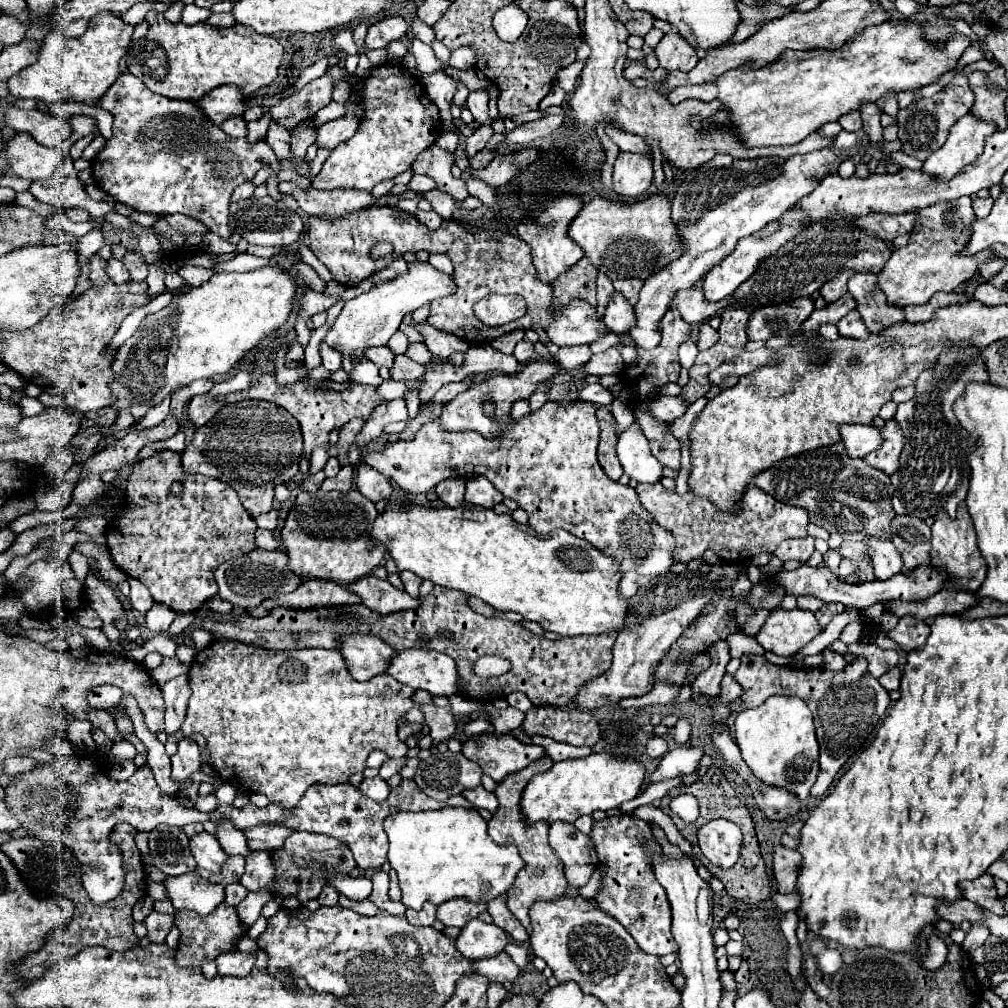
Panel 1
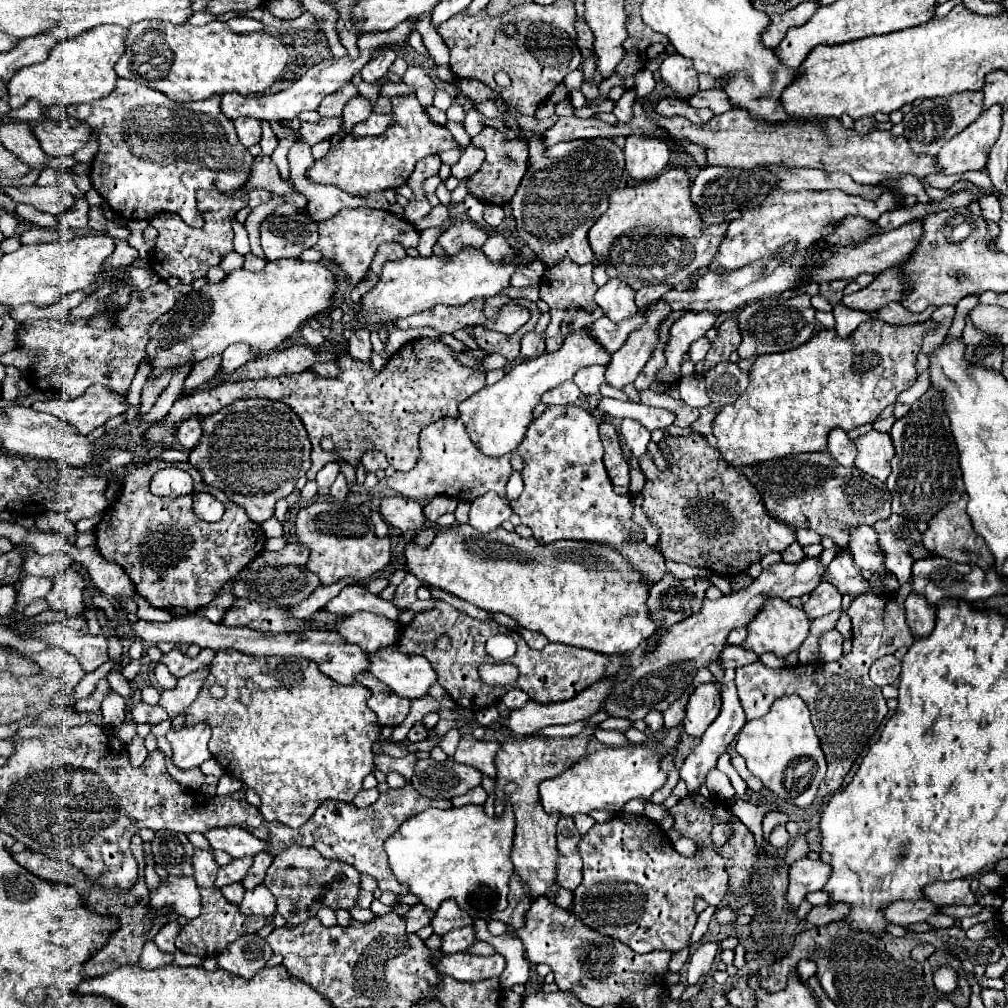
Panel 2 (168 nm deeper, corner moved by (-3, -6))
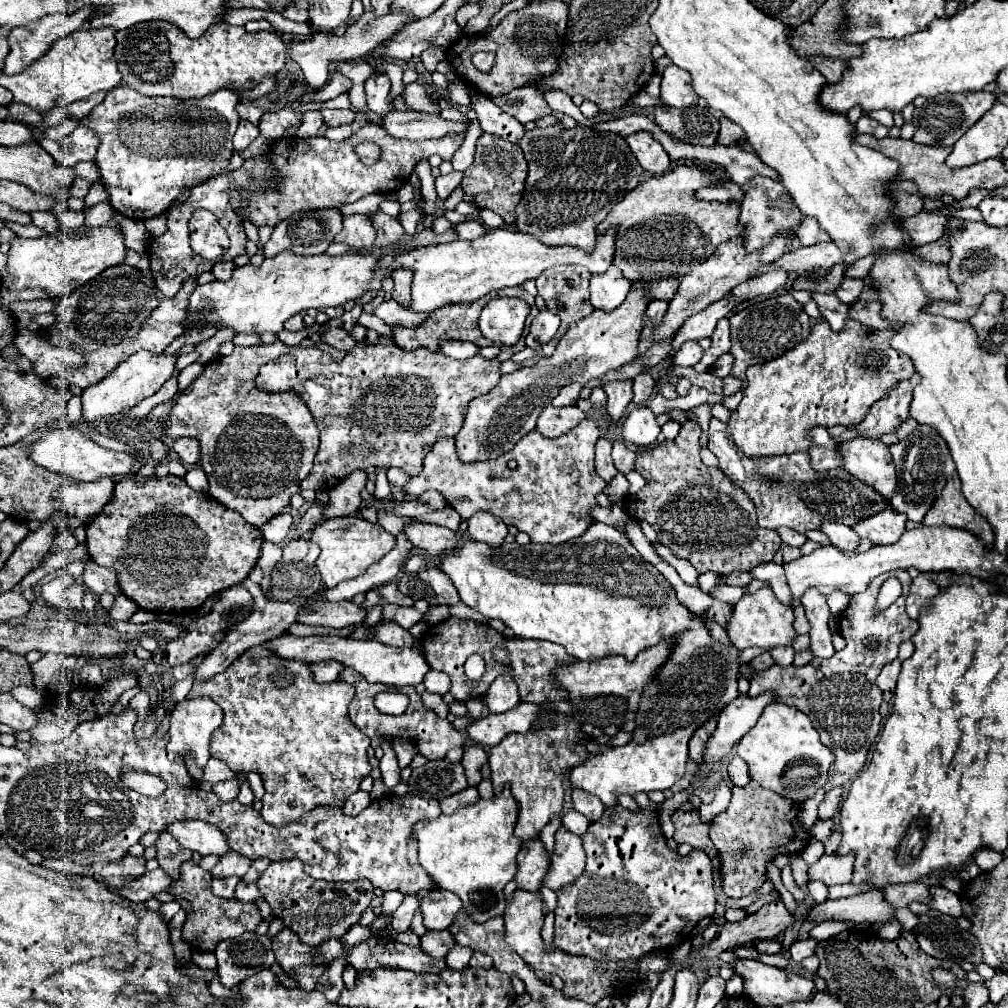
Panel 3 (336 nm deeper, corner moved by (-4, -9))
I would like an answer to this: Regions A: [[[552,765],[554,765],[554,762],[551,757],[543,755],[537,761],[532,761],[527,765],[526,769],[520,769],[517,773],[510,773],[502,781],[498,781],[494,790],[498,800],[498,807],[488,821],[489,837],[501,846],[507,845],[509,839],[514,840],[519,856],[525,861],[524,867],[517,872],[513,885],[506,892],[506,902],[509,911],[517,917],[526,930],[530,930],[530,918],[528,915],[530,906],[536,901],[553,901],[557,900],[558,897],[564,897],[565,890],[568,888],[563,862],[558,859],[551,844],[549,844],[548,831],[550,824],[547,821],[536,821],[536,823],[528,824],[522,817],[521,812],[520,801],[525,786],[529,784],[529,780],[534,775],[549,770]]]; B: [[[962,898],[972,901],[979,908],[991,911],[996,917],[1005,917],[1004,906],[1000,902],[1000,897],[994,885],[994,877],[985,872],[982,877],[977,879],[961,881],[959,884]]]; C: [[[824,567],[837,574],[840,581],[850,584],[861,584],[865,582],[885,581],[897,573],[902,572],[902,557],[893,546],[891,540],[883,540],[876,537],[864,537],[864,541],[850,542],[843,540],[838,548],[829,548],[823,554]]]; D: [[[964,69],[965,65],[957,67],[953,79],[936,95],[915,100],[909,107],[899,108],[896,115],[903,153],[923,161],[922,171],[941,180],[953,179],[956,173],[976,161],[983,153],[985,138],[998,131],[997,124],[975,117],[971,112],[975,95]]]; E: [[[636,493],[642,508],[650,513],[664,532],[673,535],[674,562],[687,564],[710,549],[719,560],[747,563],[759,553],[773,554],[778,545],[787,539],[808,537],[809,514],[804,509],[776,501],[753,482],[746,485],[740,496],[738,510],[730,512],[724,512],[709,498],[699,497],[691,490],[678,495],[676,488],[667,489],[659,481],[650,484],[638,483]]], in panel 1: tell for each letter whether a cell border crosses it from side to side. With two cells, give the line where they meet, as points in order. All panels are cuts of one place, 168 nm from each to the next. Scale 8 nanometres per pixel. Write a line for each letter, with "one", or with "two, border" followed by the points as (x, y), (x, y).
A: one
B: one
C: two, border (864, 541), (864, 552), (872, 565), (872, 572), (875, 578)
D: two, border (970, 112), (967, 112), (948, 131), (944, 143), (924, 162)
E: one

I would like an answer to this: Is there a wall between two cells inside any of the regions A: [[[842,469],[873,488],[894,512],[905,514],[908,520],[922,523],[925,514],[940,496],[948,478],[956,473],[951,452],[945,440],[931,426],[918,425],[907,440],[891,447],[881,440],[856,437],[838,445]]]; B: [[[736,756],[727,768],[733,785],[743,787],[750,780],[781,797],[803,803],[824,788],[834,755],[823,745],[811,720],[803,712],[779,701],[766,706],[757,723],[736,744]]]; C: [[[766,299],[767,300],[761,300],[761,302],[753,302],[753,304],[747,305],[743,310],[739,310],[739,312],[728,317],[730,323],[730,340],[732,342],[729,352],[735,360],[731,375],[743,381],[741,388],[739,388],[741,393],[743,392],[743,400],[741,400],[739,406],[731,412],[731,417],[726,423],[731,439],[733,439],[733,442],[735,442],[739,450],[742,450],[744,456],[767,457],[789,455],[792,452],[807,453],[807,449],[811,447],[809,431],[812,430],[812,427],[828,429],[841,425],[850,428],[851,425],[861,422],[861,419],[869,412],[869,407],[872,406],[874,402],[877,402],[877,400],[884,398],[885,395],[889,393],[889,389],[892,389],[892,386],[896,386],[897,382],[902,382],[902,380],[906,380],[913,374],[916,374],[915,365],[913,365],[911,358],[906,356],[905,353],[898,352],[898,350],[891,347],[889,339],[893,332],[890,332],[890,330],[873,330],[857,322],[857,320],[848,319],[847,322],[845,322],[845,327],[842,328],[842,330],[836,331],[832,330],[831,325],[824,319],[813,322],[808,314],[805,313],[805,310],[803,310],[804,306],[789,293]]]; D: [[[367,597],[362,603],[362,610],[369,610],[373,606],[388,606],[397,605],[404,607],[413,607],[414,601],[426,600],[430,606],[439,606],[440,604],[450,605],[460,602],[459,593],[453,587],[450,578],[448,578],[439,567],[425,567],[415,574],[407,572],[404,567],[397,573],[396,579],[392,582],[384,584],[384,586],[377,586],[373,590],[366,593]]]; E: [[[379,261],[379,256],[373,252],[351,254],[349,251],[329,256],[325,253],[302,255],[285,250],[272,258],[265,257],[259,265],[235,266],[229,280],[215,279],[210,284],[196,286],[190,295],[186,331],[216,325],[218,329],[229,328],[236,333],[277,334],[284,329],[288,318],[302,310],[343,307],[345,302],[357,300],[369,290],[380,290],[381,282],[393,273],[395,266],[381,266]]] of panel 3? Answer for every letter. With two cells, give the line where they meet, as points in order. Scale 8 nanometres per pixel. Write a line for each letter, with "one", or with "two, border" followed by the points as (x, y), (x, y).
A: two, border (890, 447), (889, 452), (894, 465), (896, 487), (889, 505)
B: two, border (737, 755), (746, 763), (751, 779)
C: two, border (813, 322), (808, 335), (792, 348), (772, 359), (751, 365), (745, 371), (743, 392)
D: two, border (395, 580), (397, 588), (413, 601)
E: one

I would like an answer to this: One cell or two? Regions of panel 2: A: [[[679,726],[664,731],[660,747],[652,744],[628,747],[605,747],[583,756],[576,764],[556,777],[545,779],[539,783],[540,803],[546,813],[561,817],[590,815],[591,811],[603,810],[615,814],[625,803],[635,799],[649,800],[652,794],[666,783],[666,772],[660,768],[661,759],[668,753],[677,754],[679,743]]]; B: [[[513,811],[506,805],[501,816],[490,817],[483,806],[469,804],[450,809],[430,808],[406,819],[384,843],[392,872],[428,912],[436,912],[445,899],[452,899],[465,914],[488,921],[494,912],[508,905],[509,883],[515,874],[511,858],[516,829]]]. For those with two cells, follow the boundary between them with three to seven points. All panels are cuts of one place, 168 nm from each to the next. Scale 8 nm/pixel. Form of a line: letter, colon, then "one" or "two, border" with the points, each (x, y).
A: one
B: one

